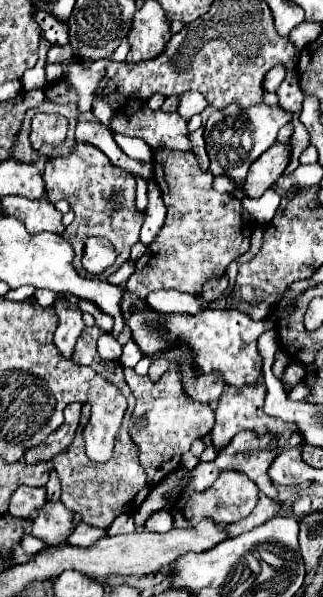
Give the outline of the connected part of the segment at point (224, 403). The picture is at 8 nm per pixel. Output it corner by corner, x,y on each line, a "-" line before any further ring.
260,382
258,386
244,386
244,388
232,388
228,386
220,400
218,400
218,408
216,408
216,426
212,430
212,442
214,446
220,450
224,448
238,432
242,430
254,430
258,434
276,434
278,436
278,450
286,450
286,448
292,448
292,446
298,446
302,436
300,432
296,430
296,426
288,424
288,422
282,422
278,418
272,418
264,412
264,384

